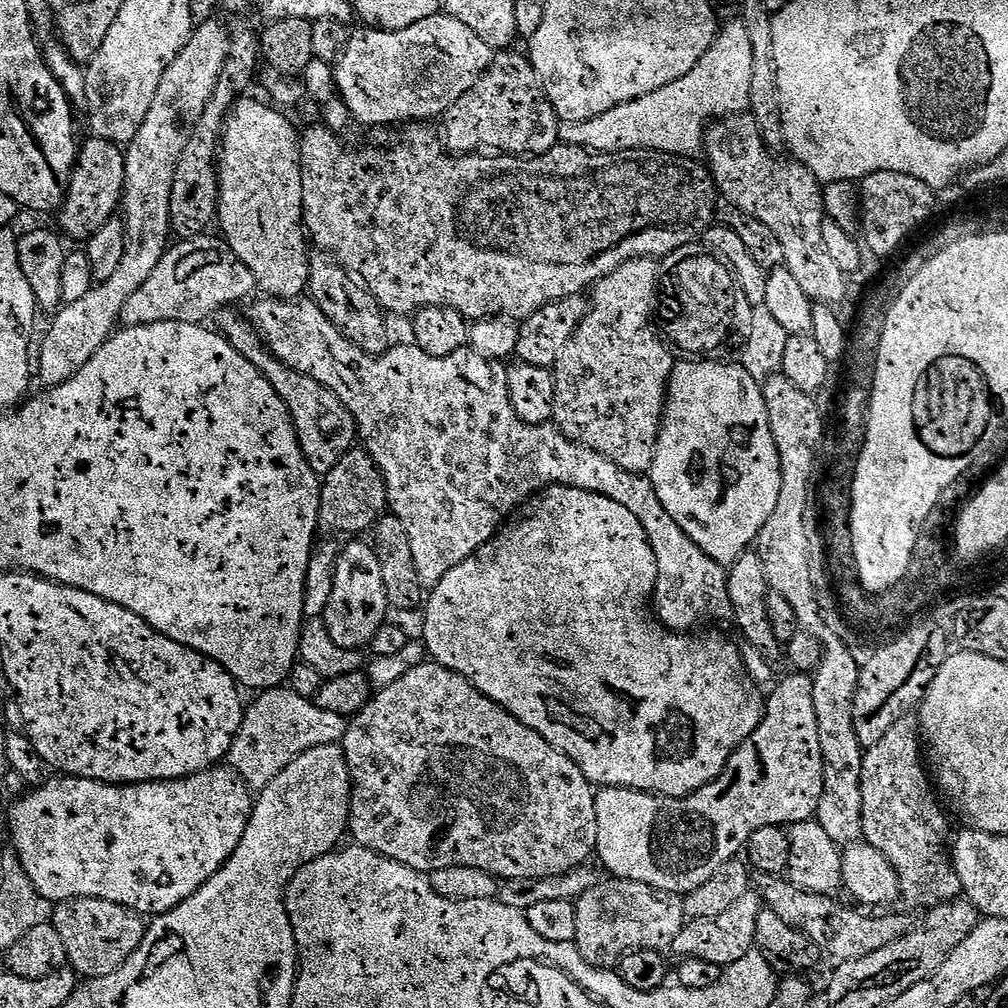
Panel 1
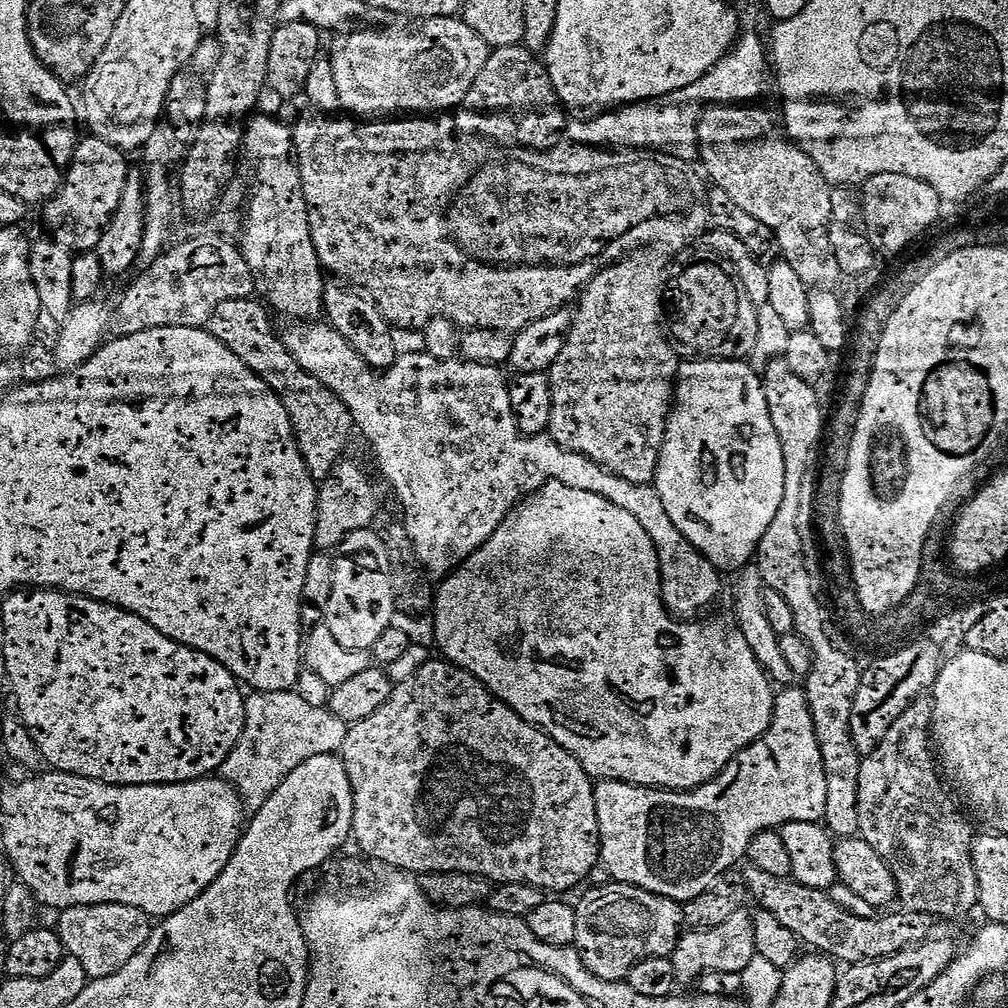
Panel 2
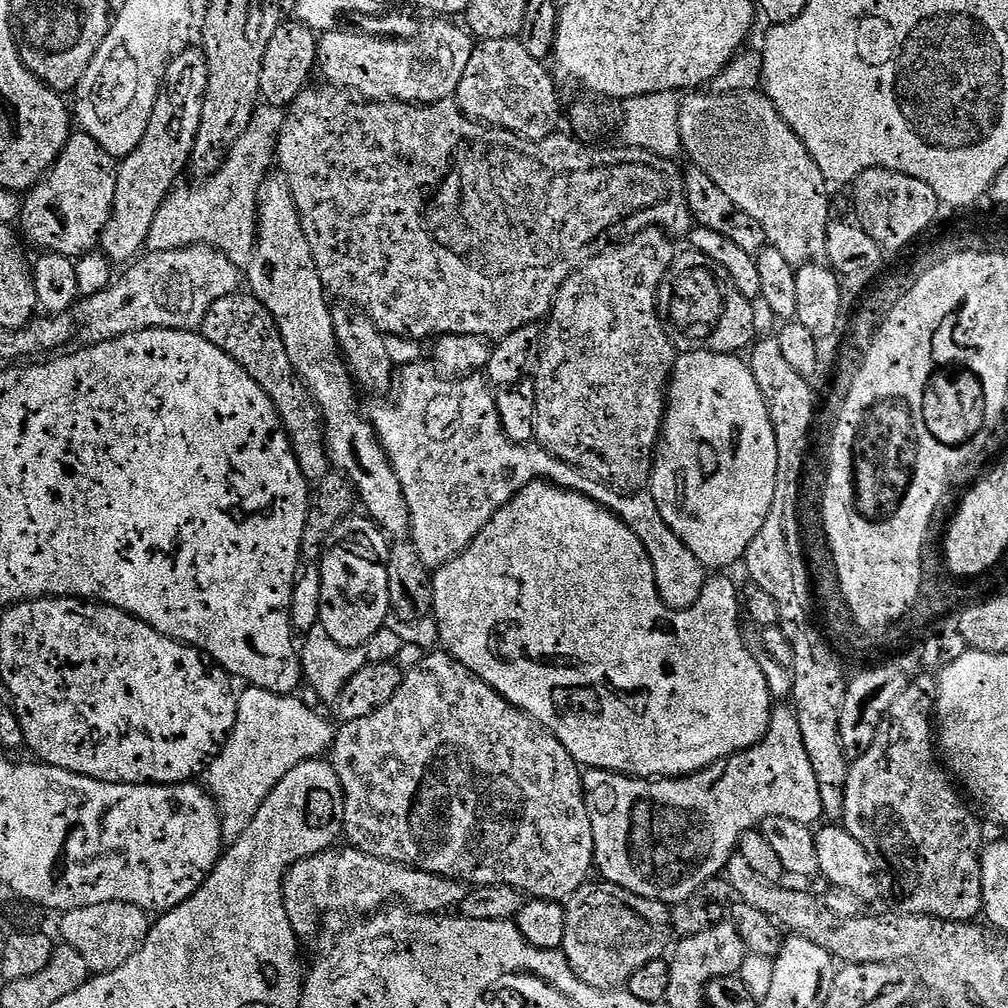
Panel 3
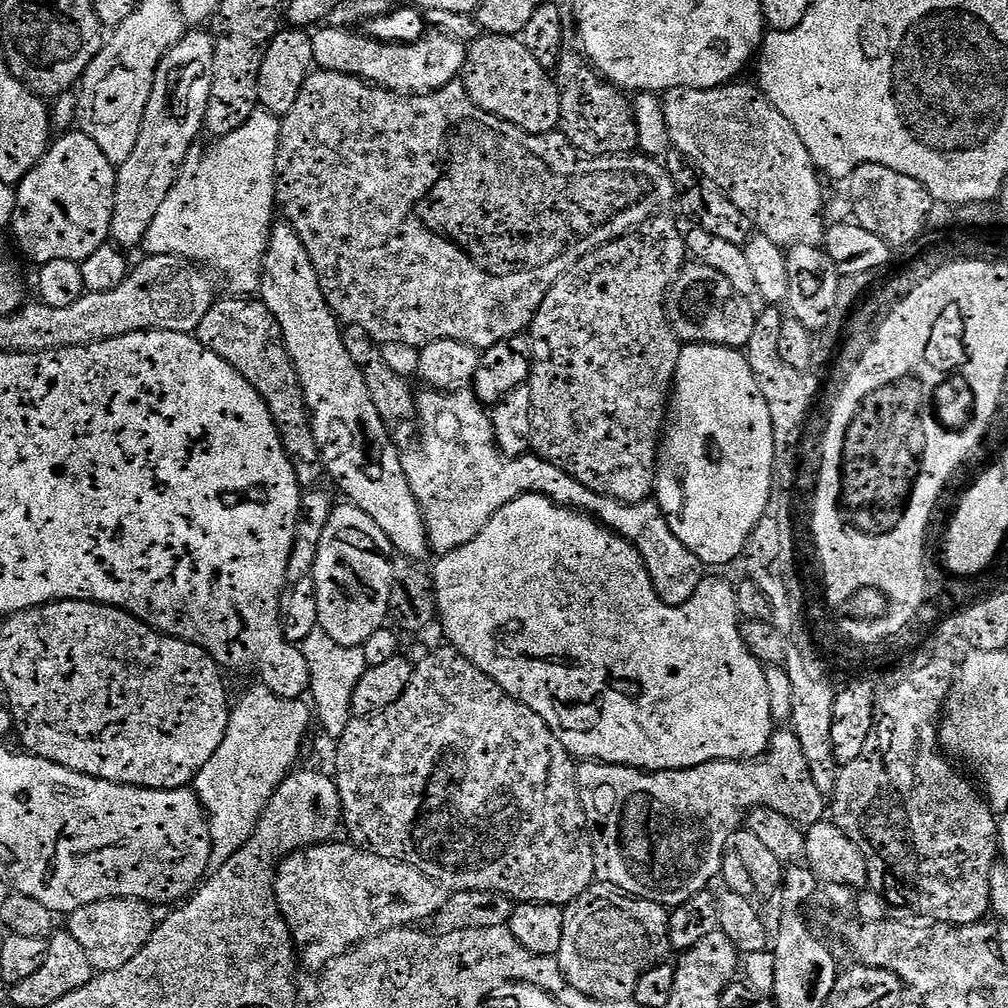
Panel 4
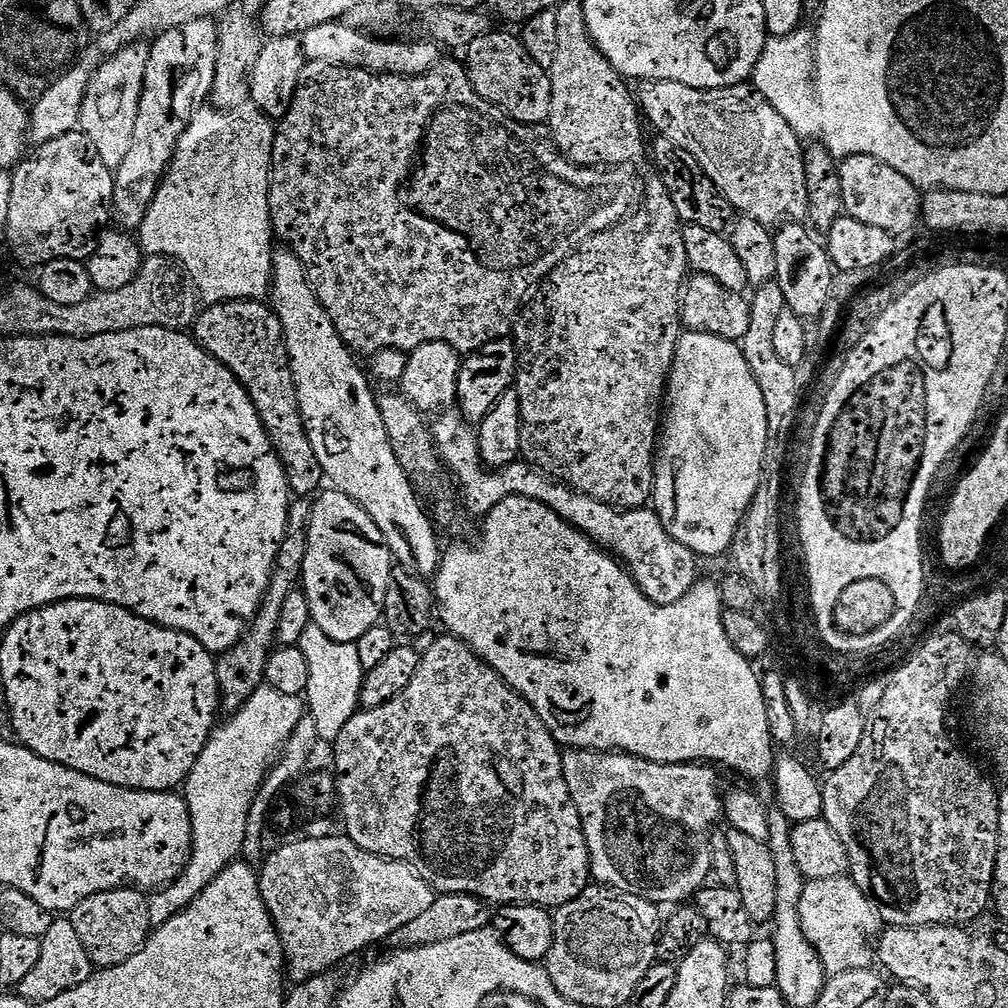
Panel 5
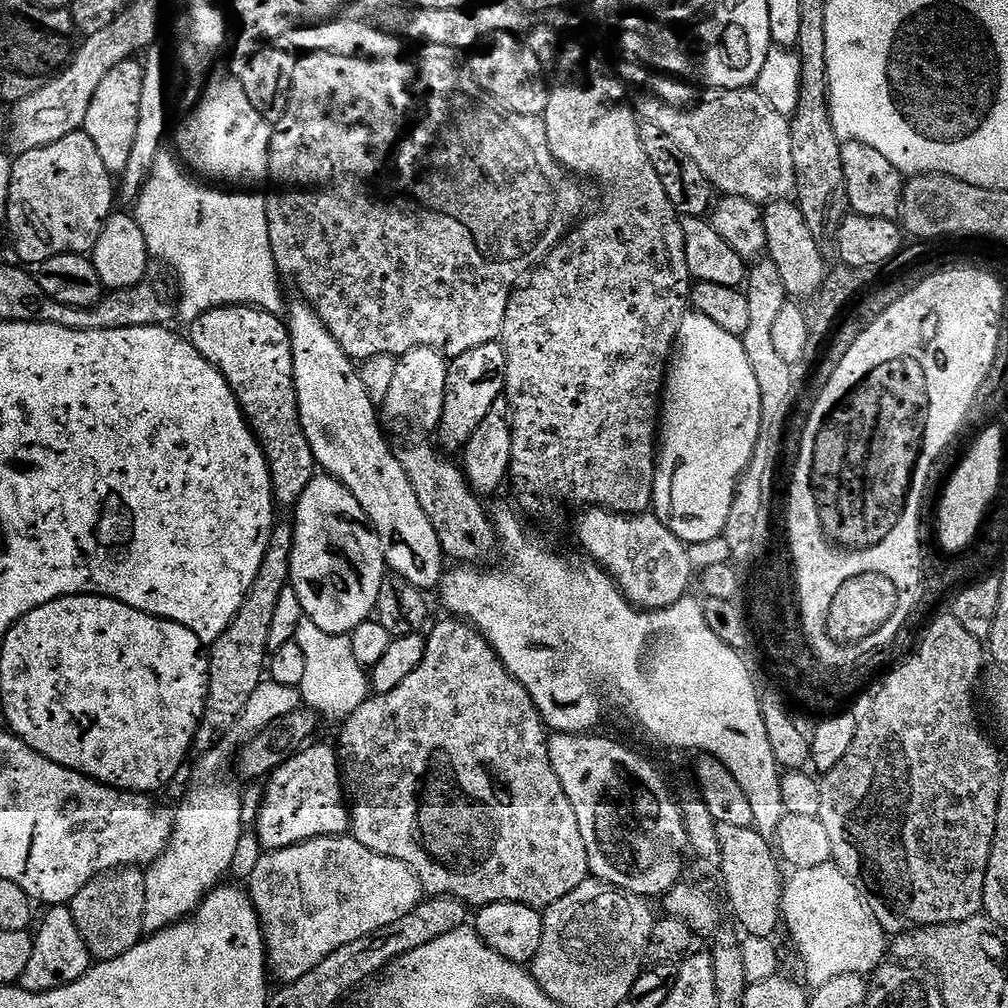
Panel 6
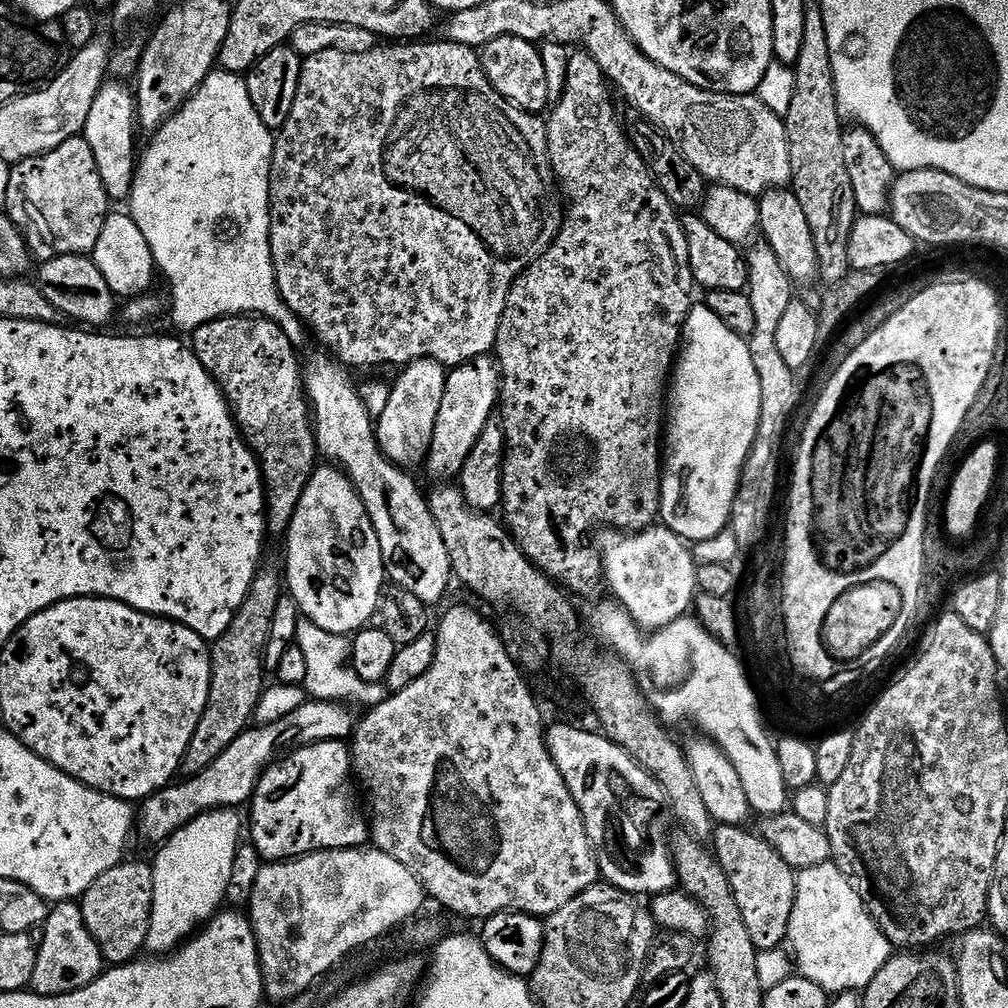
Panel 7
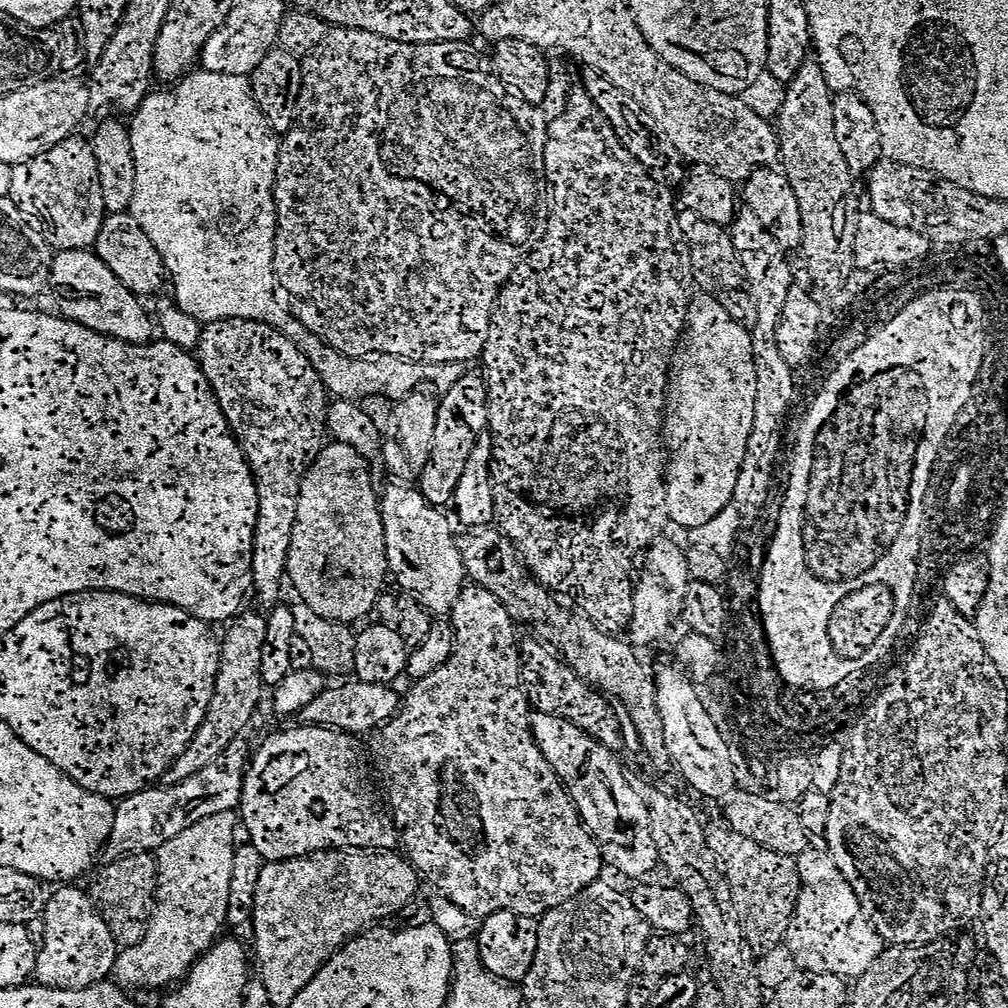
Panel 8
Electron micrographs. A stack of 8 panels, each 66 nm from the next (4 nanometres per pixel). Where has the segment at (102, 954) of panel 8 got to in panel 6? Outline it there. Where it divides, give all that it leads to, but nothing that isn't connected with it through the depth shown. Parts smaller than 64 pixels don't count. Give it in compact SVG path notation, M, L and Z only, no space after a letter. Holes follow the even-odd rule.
M52 906L45 912L48 913L44 921L39 921L34 932L34 955L30 958L30 966L26 966L26 974L22 974L19 982L19 987L28 992L53 992L55 988L78 982L94 963L94 957L80 933L80 926L72 917L71 907Z

